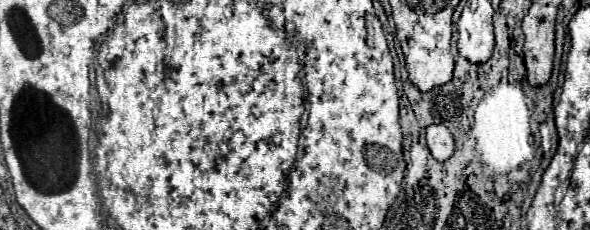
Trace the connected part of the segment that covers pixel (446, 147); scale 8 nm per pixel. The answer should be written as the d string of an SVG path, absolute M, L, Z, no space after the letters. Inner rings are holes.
M436 123L426 127L426 143L430 153L434 155L434 159L438 161L446 161L452 153L454 153L454 139L452 133L448 131L446 125Z

